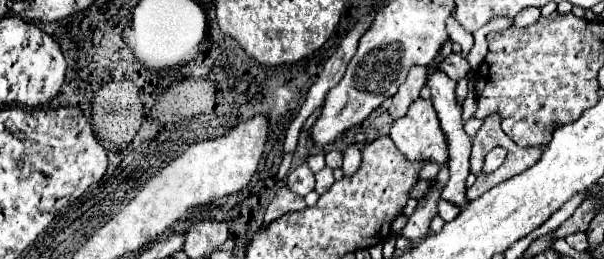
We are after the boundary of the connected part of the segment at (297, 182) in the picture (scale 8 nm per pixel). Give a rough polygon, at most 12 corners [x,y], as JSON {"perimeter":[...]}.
{"perimeter":[[308,165],[294,169],[286,185],[308,195],[314,189],[314,173]]}

